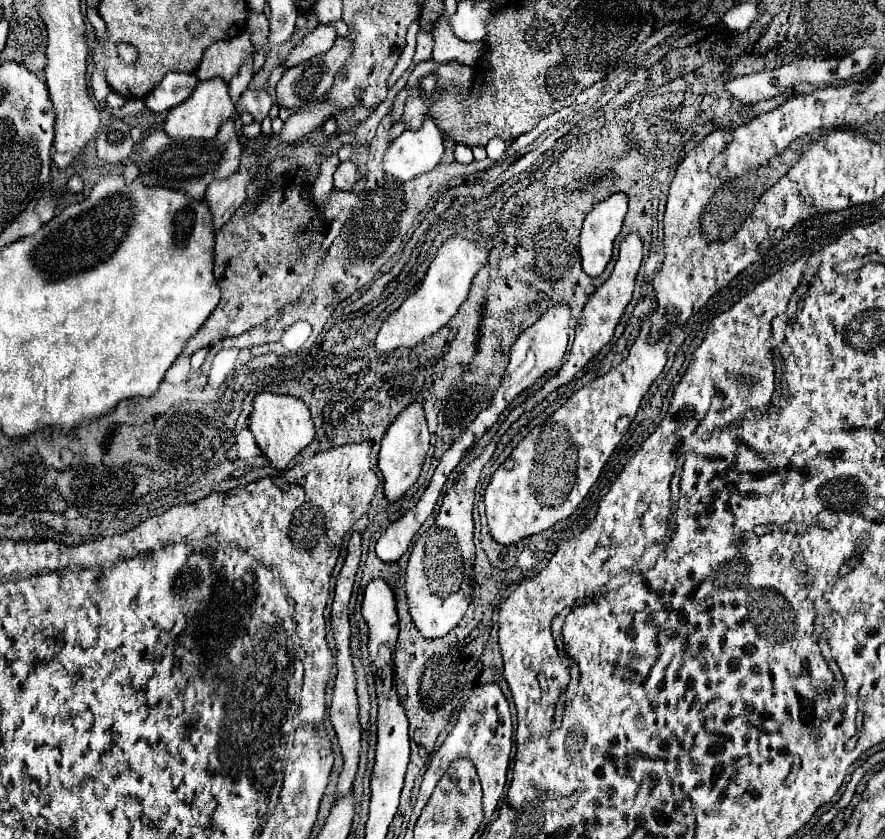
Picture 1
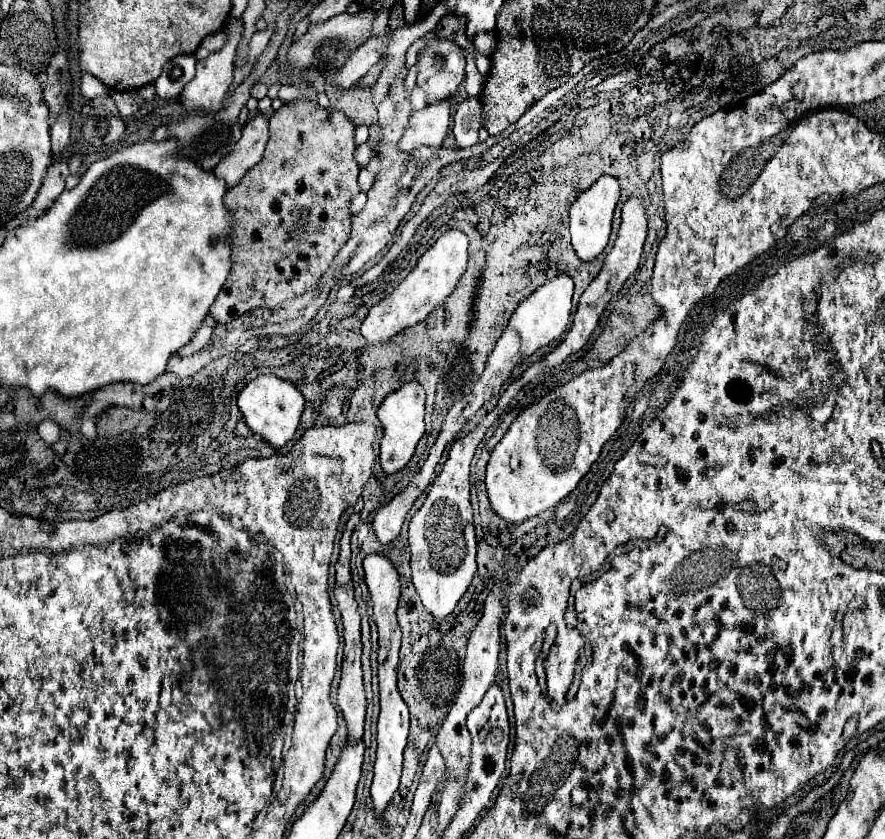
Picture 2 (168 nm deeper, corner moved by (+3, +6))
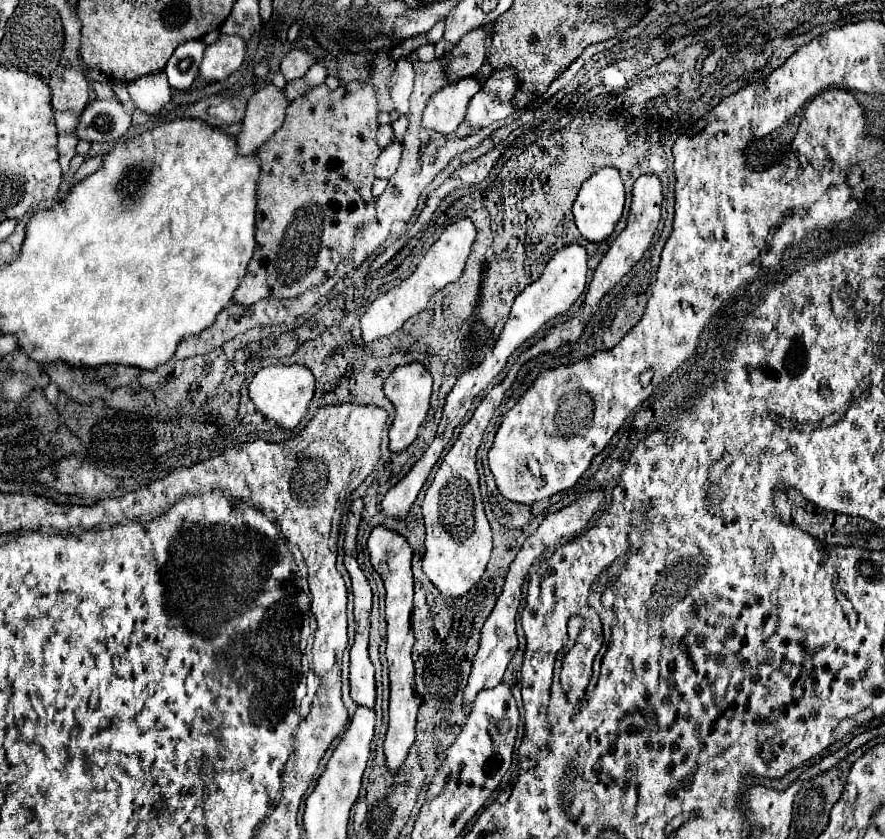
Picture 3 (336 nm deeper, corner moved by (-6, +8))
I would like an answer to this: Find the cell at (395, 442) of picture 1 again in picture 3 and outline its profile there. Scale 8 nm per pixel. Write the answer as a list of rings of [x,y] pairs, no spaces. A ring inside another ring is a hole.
[[[409,363],[409,365],[399,365],[397,369],[393,369],[391,377],[385,379],[385,395],[391,399],[391,403],[395,405],[395,421],[389,429],[389,447],[391,451],[403,451],[407,449],[415,437],[417,437],[417,429],[419,425],[425,421],[427,417],[427,409],[429,409],[429,397],[431,397],[431,373],[419,363]]]

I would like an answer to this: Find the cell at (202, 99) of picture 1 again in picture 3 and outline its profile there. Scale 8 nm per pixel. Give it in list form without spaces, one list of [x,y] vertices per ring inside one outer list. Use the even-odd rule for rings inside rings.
[[[221,35],[205,49],[199,73],[205,81],[221,81],[235,73],[245,59],[245,41],[241,37]]]

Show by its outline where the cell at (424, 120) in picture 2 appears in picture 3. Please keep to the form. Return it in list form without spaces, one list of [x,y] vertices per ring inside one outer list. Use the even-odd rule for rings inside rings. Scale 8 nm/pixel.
[[[467,77],[445,85],[429,99],[427,109],[423,113],[423,127],[435,129],[443,135],[453,133],[465,119],[465,109],[479,89],[481,83],[475,77]]]

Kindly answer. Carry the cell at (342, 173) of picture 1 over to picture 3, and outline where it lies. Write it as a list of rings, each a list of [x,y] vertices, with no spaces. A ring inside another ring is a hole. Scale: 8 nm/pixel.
[[[381,125],[377,131],[377,143],[379,147],[387,147],[393,141],[393,127],[391,125]]]

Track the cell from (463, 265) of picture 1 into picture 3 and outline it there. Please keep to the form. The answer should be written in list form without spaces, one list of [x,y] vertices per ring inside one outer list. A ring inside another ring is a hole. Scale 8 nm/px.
[[[459,219],[449,227],[447,235],[441,235],[441,239],[435,243],[435,247],[431,247],[425,257],[419,261],[415,273],[411,277],[407,277],[399,287],[389,289],[387,293],[379,295],[369,307],[367,311],[361,315],[359,325],[361,325],[361,337],[363,341],[375,341],[379,337],[391,335],[397,329],[401,329],[401,325],[417,315],[419,311],[425,309],[427,301],[431,299],[431,295],[435,295],[439,289],[443,289],[447,283],[453,283],[461,277],[465,261],[469,257],[469,249],[475,241],[475,225],[471,223],[471,219]]]

